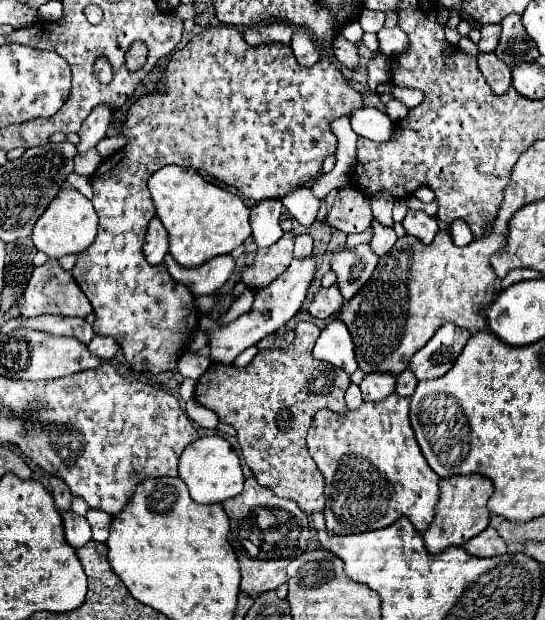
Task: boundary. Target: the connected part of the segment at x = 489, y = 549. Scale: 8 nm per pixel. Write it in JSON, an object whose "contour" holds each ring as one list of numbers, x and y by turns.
{"contour":[[487,527,483,533,467,541,463,547,469,555,475,555,475,557,497,557,507,553,505,541,499,537,499,533,493,527]]}

